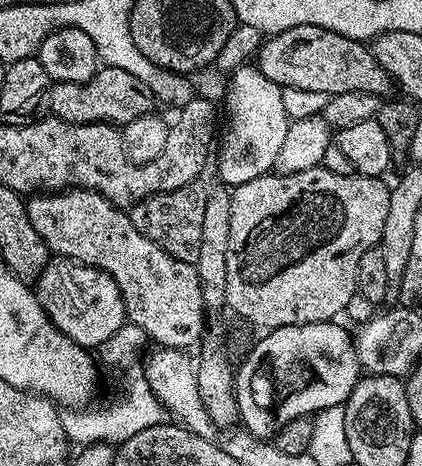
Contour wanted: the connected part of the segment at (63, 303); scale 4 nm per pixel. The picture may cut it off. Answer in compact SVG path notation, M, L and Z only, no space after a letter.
M53 256L49 260L38 282L38 296L54 327L89 351L105 343L126 322L118 283L101 269L81 265L69 257Z

